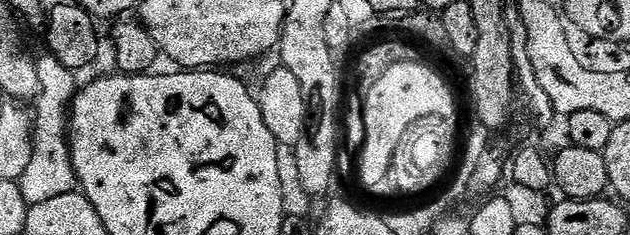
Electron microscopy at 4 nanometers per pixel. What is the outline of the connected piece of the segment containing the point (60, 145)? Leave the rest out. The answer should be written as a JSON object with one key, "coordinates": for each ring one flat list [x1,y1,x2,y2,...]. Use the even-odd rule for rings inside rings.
{"coordinates":[[44,51,35,60,37,76,40,82,38,97,35,100,36,119,32,121,31,141,33,155,24,173,18,180,21,196,27,206,40,204,49,198,63,196,75,188,77,176,74,173,74,163,71,161,68,126,69,109,74,96,78,92,77,76,70,71,49,51]]}

